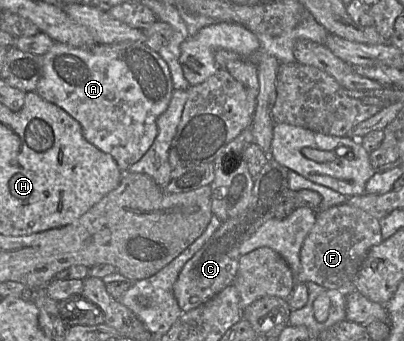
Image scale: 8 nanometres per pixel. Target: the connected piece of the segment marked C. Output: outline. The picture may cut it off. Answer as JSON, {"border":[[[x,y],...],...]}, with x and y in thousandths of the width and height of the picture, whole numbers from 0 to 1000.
{"border":[[[666,460],[656,487],[631,519],[614,607],[589,633],[552,651],[500,727],[458,771],[428,836],[431,868],[453,915],[507,889],[577,830],[592,783],[594,721],[658,648],[678,639],[698,575],[715,557],[713,507],[710,490]]]}

